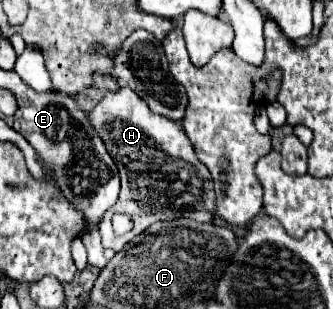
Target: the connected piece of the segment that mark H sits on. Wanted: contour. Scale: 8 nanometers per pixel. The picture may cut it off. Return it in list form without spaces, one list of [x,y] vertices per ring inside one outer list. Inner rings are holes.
[[[118,88],[114,92],[106,90],[104,98],[86,116],[106,144],[106,150],[114,158],[122,178],[118,202],[104,214],[98,224],[104,248],[118,252],[138,232],[146,230],[156,220],[186,216],[196,222],[212,222],[212,216],[216,212],[212,178],[208,174],[208,168],[196,158],[192,144],[180,130],[178,122],[172,122],[148,110],[146,102],[140,100],[138,94],[130,88]],[[112,214],[128,214],[134,222],[132,230],[116,236],[110,224]]]

